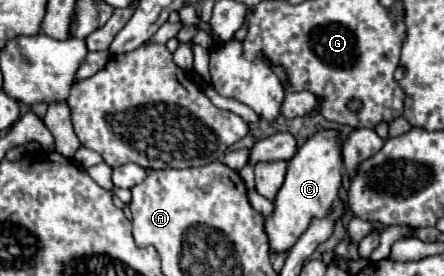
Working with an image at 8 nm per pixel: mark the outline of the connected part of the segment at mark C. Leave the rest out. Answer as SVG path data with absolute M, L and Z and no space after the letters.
M319 130L317 134L307 138L301 148L297 148L295 156L287 164L287 178L277 192L273 216L265 220L265 230L269 234L269 244L273 246L273 252L289 250L307 230L313 216L321 218L329 212L341 188L341 170L343 154L337 130Z

